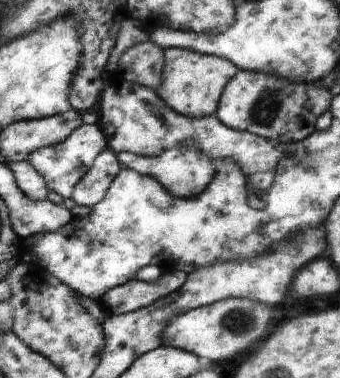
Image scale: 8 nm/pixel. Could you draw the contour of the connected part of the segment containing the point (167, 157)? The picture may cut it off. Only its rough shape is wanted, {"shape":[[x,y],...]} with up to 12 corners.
{"shape":[[196,147],[150,157],[120,152],[124,168],[154,177],[170,195],[202,193],[216,173]]}

